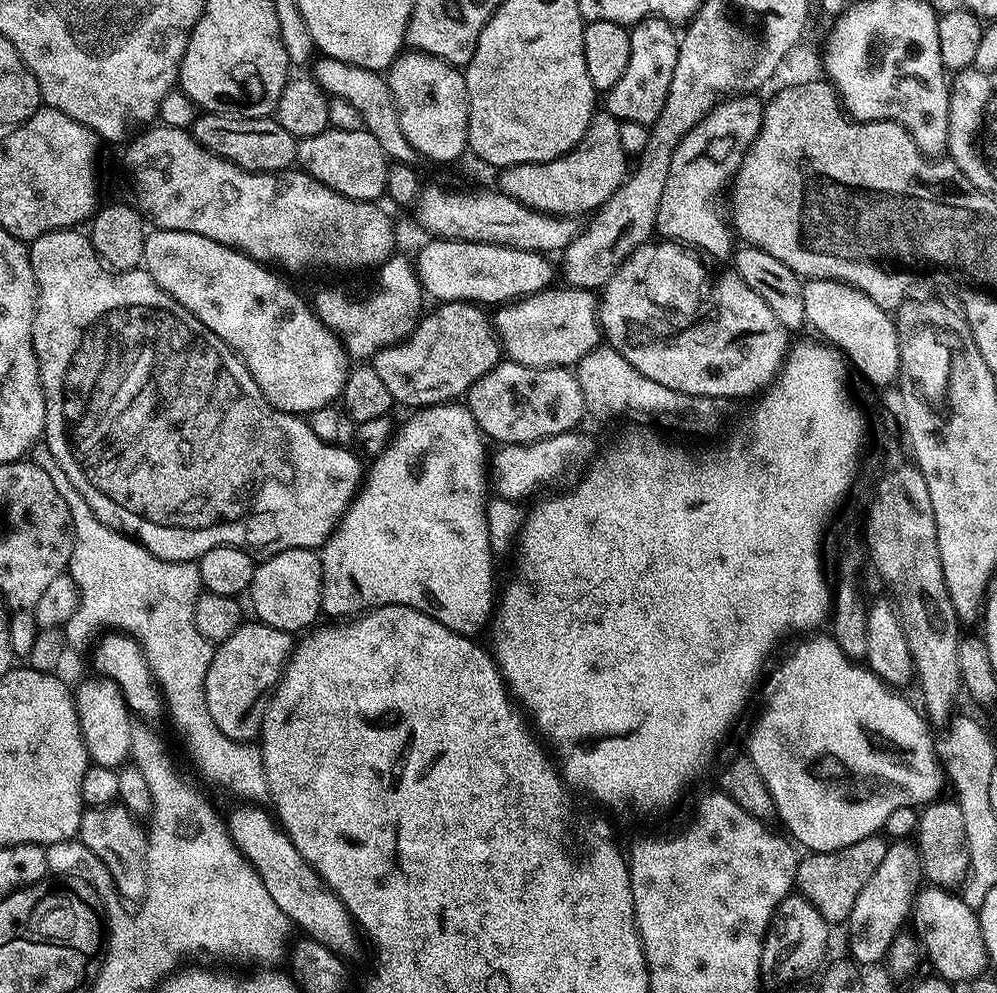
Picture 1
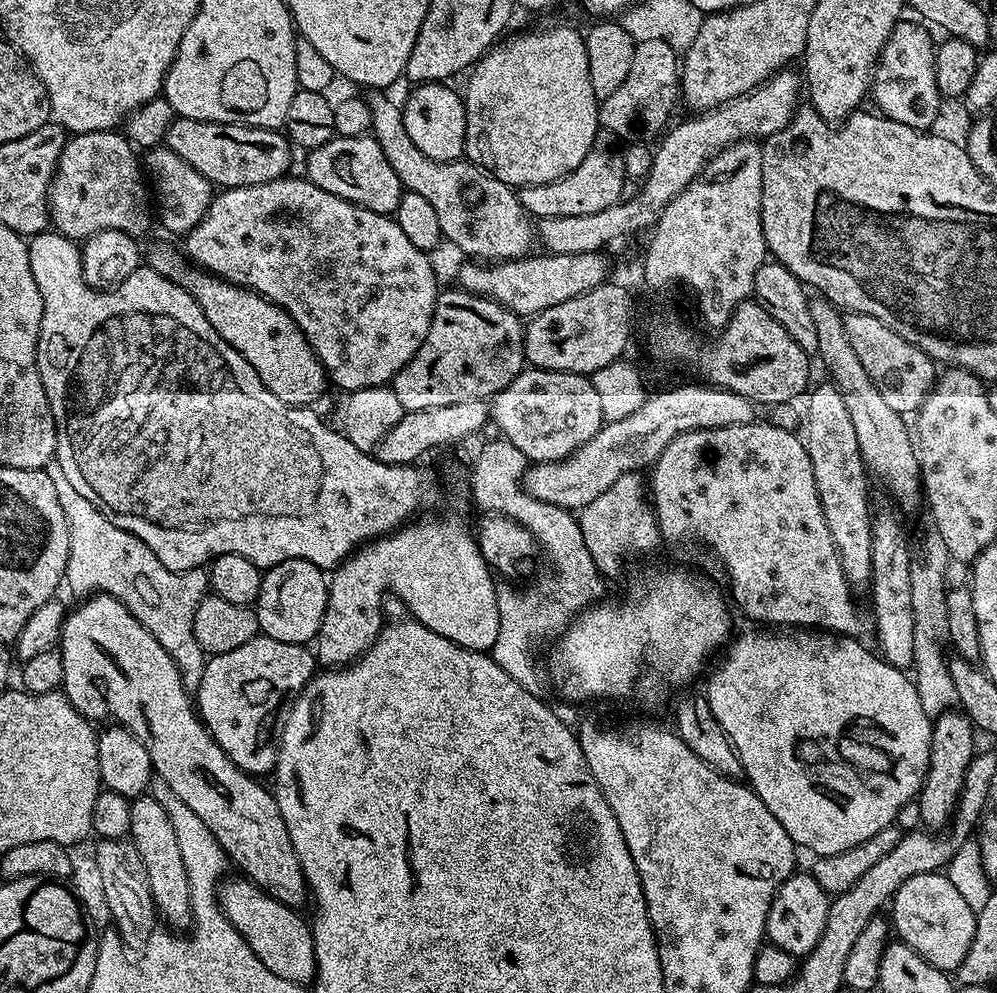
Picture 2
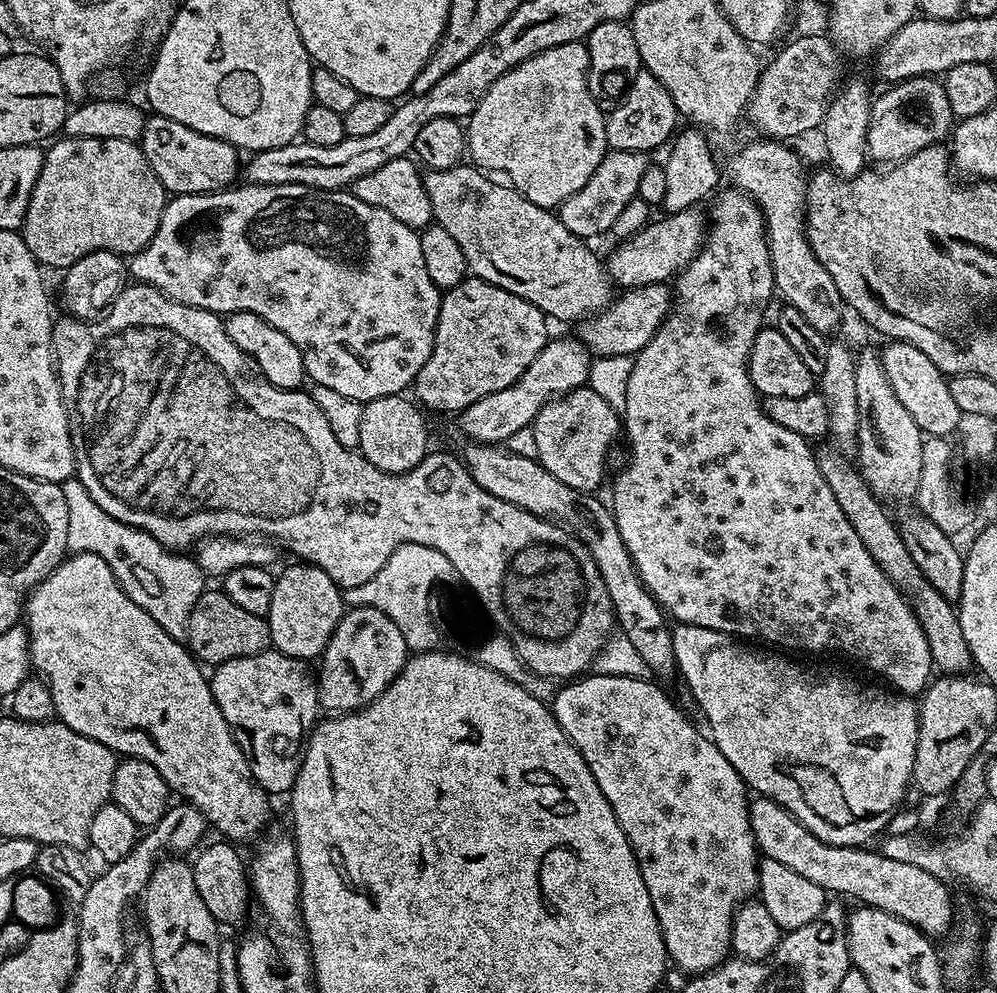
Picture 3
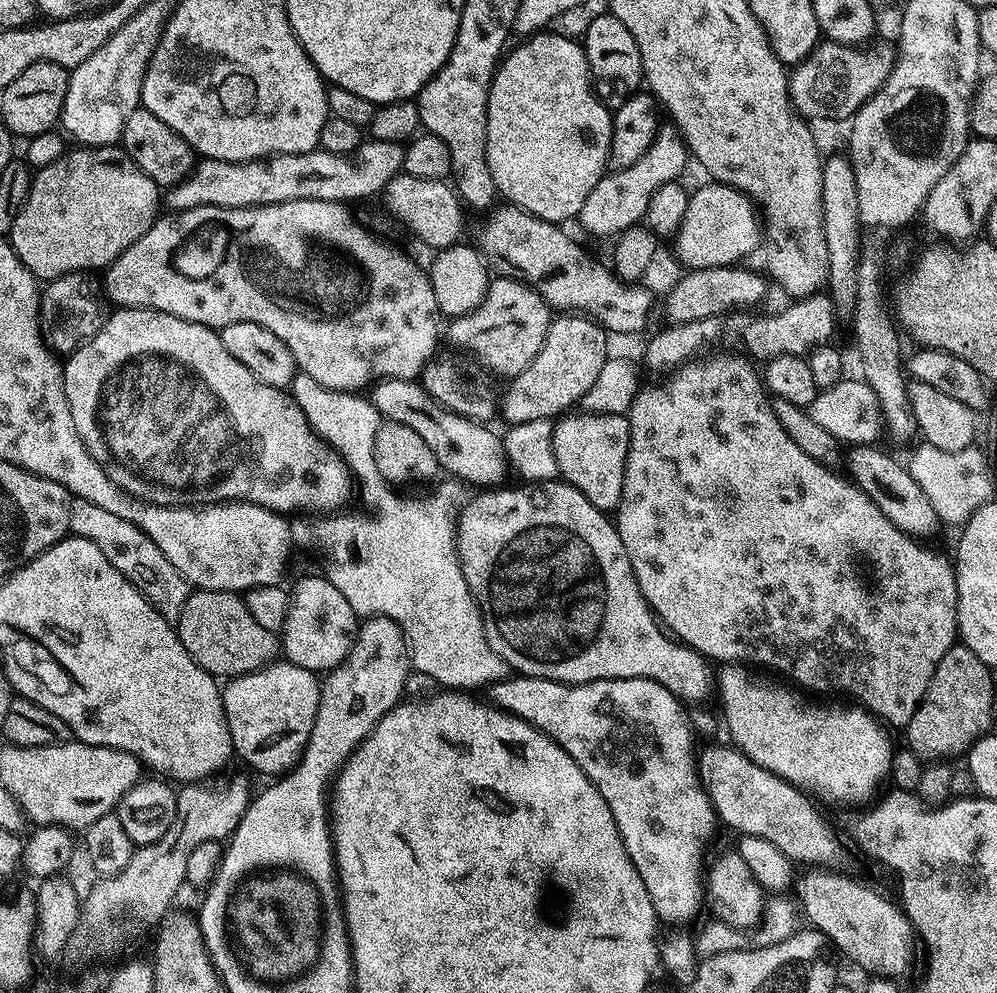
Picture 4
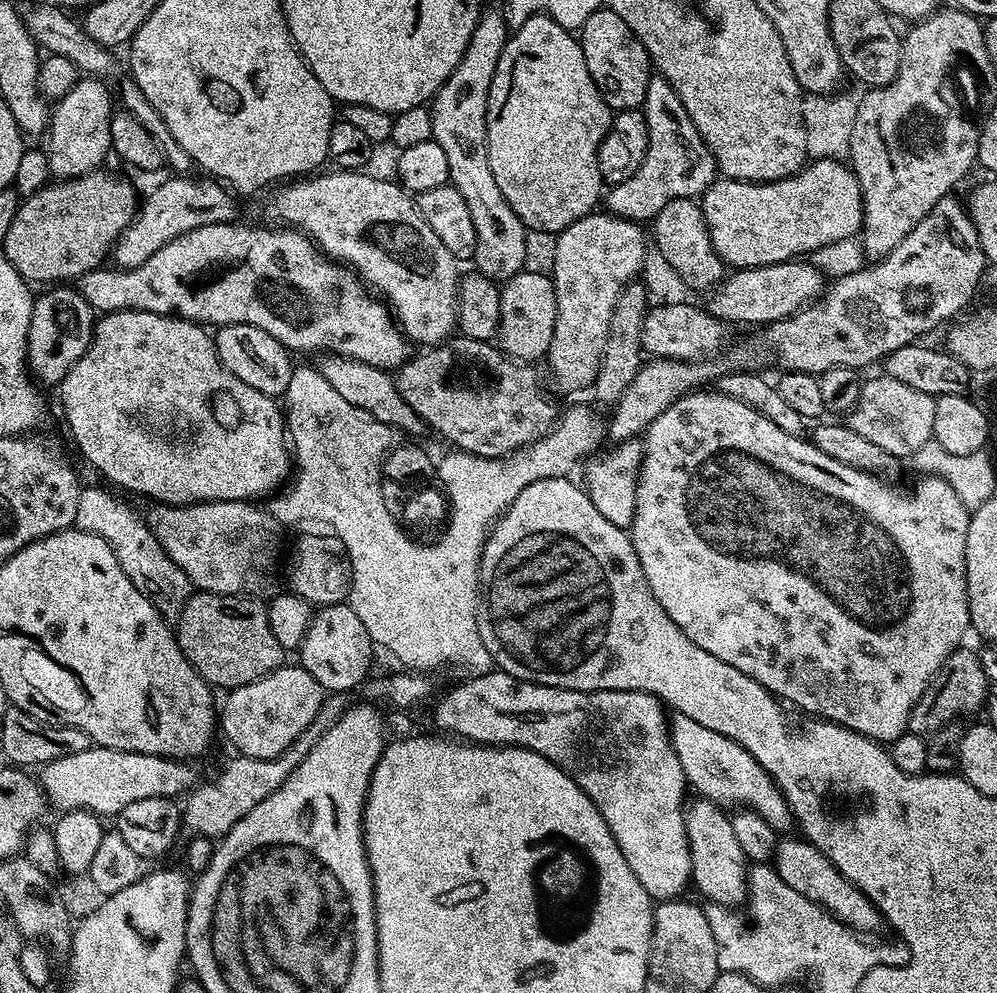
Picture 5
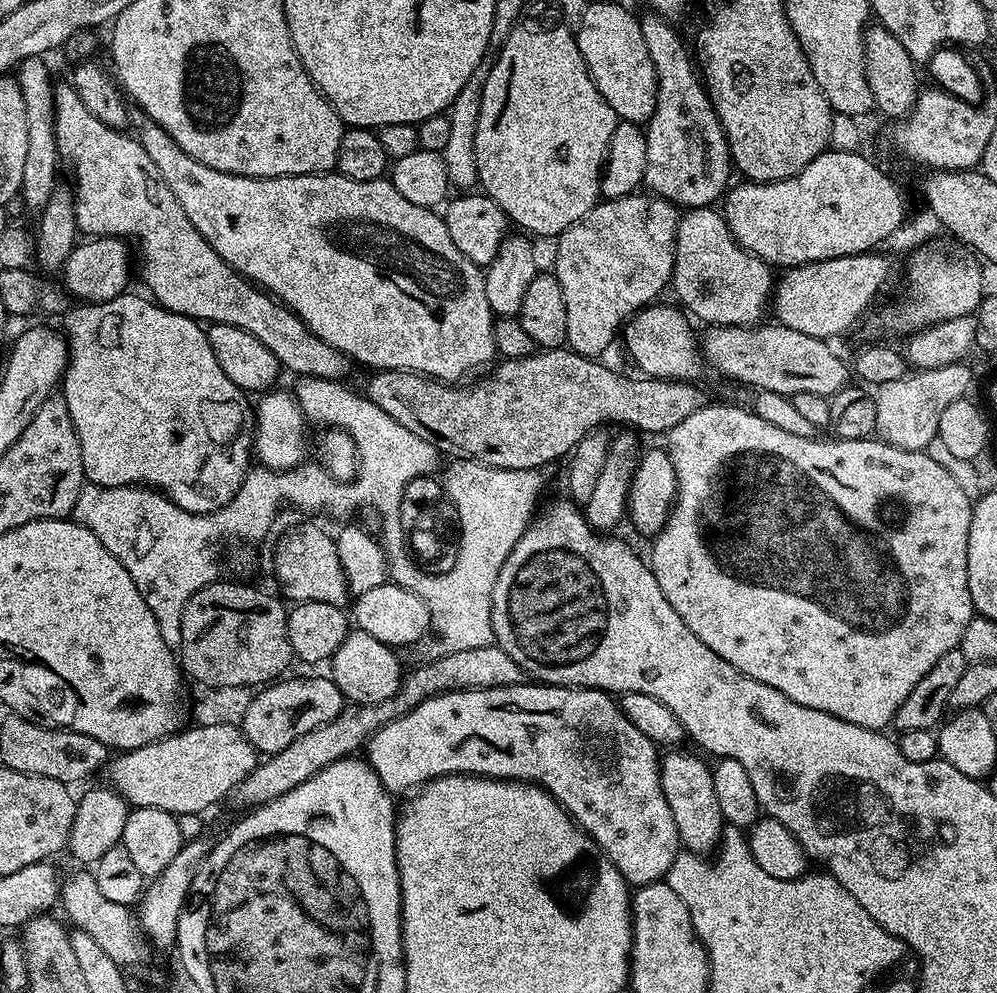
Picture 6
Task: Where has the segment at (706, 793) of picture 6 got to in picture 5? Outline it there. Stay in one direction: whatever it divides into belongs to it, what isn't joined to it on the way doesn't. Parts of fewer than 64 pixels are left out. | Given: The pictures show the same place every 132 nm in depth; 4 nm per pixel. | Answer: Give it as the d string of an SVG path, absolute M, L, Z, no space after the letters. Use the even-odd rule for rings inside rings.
M696 798L696 801L689 803L684 809L684 821L686 822L686 838L690 846L690 866L692 867L692 884L697 888L702 895L705 896L705 901L713 904L721 904L723 908L735 909L737 906L743 905L748 898L748 870L750 862L742 854L742 846L738 846L738 838L734 835L734 826L732 825L731 815L721 805L712 804L709 800Z

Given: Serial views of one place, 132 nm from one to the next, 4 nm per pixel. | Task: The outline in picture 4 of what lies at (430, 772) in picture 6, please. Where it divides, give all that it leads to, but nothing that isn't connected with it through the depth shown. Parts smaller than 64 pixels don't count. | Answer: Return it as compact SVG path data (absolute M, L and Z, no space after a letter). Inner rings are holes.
M519 674L491 685L490 692L492 692L492 696L490 696L491 703L503 708L505 712L512 712L518 718L530 722L535 728L545 732L554 742L558 742L558 746L562 746L566 750L566 754L570 754L570 758L574 758L574 762L578 762L578 766L584 771L586 778L590 778L590 782L594 782L598 794L602 794L602 798L606 798L606 806L610 806L610 814L614 814L614 822L622 834L622 842L626 846L626 850L630 854L638 874L642 874L642 882L646 882L646 894L650 894L650 902L654 902L654 910L657 917L663 923L665 920L668 924L676 924L672 926L684 926L680 924L694 919L699 914L700 907L703 909L706 904L706 862L704 866L704 851L707 850L708 843L711 842L716 828L718 829L718 817L716 811L712 808L712 802L708 797L708 790L704 781L700 777L698 747L696 748L698 736L694 731L694 724L690 719L689 713L688 716L684 713L685 705L680 697L675 696L670 690L666 690L666 686L646 678L591 680L588 684L567 685L559 684L553 680L543 680L542 678L521 676Z

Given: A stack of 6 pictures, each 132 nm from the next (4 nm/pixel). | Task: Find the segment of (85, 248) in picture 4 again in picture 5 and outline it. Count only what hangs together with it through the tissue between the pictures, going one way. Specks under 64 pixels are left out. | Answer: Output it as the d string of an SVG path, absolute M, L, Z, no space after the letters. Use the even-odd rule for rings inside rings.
M104 171L87 172L73 180L57 179L45 184L42 190L38 190L38 194L21 199L20 209L14 214L14 222L10 222L10 231L2 241L2 251L14 270L18 270L18 274L25 280L33 285L44 284L40 286L76 282L82 274L101 267L109 259L116 241L136 217L138 196L136 200L136 188L126 177L119 176L116 172Z

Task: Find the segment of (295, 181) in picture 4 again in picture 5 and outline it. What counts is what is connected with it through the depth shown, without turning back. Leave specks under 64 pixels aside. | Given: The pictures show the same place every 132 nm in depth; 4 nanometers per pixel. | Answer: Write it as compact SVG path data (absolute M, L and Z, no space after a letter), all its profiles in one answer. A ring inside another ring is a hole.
M172 174L169 177L145 200L143 197L132 225L116 241L116 247L110 253L115 267L125 270L137 268L146 262L146 258L150 258L150 254L166 246L166 242L198 226L230 224L237 219L233 193L221 181L215 178L195 180L192 174Z

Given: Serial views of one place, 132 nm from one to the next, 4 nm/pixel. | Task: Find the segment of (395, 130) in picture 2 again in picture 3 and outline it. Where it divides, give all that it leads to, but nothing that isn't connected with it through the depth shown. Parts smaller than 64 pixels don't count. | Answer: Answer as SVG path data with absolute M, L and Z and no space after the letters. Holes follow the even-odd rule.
M464 162L446 170L425 171L423 178L433 221L457 242L471 275L526 298L554 320L575 323L603 311L605 305L611 303L614 285L601 257L599 260L585 239L571 234L553 211L535 206L534 202L507 183L489 178L481 169Z

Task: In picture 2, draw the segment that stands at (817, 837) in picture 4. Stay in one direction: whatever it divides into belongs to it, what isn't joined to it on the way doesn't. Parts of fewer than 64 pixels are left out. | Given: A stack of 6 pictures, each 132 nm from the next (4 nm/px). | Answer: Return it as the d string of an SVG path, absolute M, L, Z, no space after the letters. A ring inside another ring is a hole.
M943 871L927 872L926 874L914 874L914 878L906 878L906 882L902 882L902 886L898 886L898 890L892 895L891 908L891 927L894 929L895 935L896 932L900 935L897 937L903 944L910 946L939 972L952 974L962 966L962 962L974 942L977 913L974 910L970 910L970 905L966 902L966 898L962 898L962 894L958 894L958 889L955 888L954 882L950 882L947 874Z

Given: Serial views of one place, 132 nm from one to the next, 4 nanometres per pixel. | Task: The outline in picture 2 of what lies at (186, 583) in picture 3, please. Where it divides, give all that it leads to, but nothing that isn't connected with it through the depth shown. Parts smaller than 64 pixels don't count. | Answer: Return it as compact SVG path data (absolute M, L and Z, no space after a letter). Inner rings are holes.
M53 462L46 471L55 492L58 493L58 503L62 506L62 514L66 514L66 526L70 530L67 587L72 587L80 598L103 594L125 604L128 612L134 614L134 618L138 618L138 622L142 622L142 626L146 626L146 630L150 630L150 634L154 634L158 642L162 642L166 654L174 658L184 687L189 690L197 688L202 682L206 654L202 646L198 646L198 638L194 638L194 610L198 610L198 602L202 602L202 598L209 591L207 571L204 568L191 568L185 572L166 570L166 566L158 562L158 558L133 532L114 526L114 522L106 518L106 514L96 509L94 502L86 502L86 498L82 498L82 494L78 494L78 490L70 486L66 474L62 474L62 466Z

